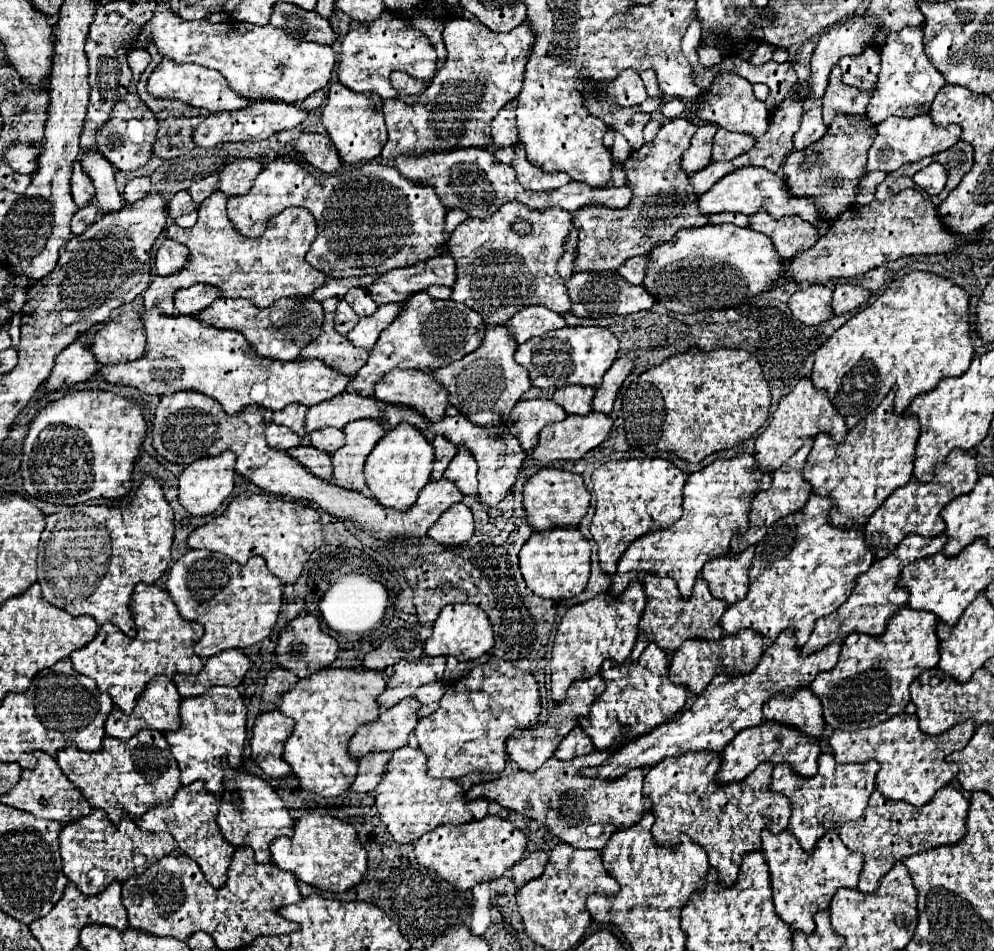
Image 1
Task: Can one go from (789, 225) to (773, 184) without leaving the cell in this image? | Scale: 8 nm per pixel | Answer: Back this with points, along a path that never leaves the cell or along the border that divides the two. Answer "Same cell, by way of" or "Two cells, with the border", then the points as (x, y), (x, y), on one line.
Two cells, with the border (749, 217), (762, 210), (778, 220), (781, 220), (784, 216), (799, 216), (802, 220), (817, 226), (821, 231)

